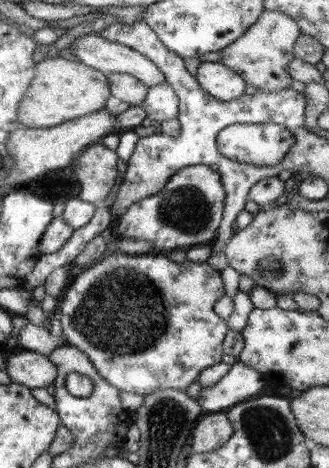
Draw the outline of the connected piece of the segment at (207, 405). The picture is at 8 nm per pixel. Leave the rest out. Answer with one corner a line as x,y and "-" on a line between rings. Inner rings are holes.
238,361
216,385
202,388
197,403
202,411
224,413
238,402
255,398
264,389
264,375

